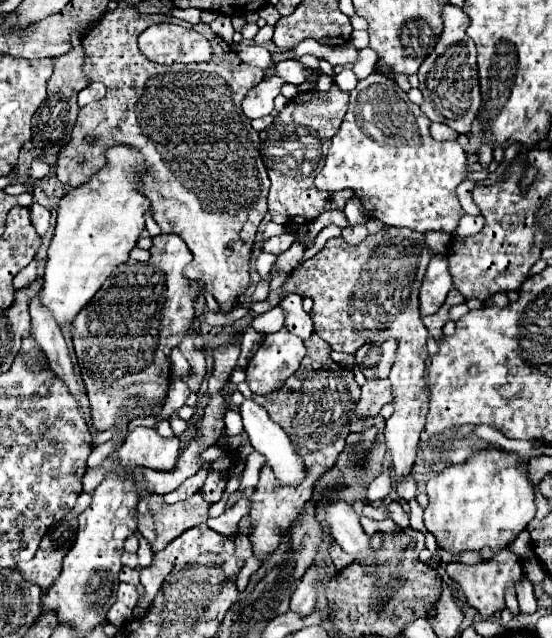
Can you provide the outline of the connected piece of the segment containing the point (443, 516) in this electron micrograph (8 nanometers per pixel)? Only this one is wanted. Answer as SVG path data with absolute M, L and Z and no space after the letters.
M487 448L477 452L475 458L467 460L467 464L449 466L445 472L433 474L433 478L427 482L429 506L425 508L425 528L437 538L439 550L451 552L453 556L461 556L463 552L473 550L481 552L481 560L487 562L527 528L527 524L535 518L535 490L533 484L519 472L517 460L519 454Z

